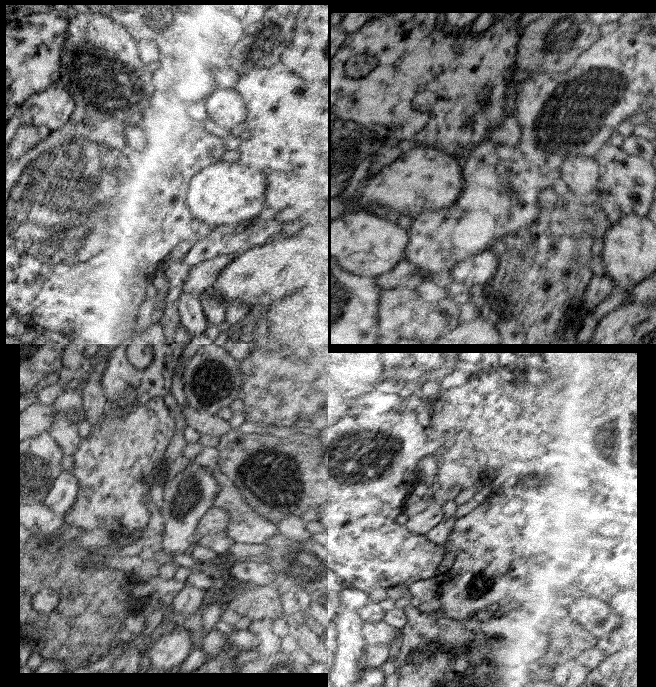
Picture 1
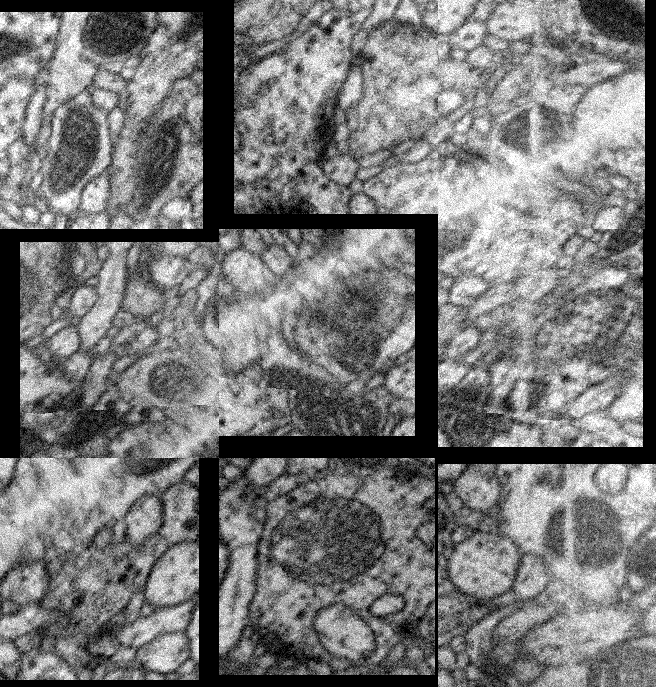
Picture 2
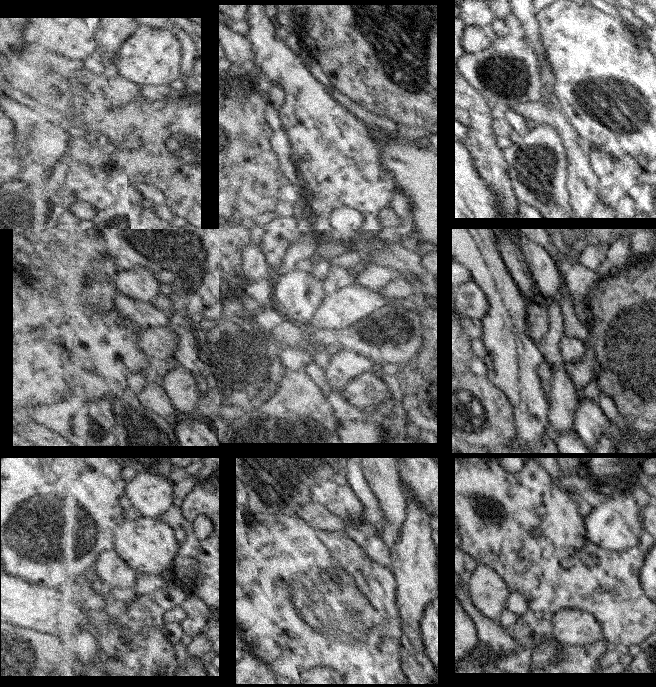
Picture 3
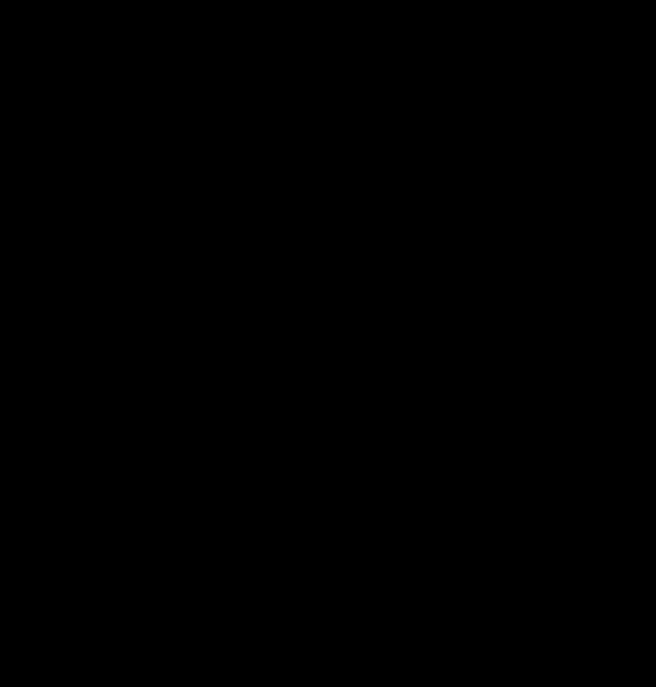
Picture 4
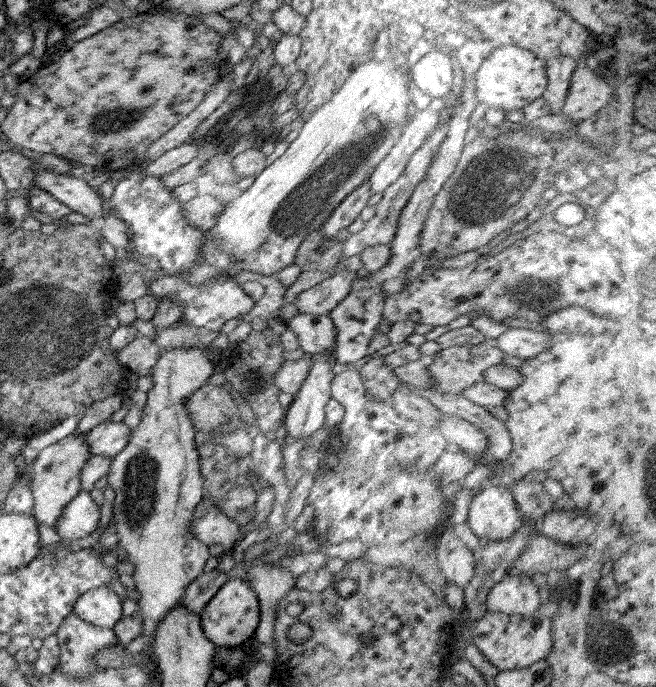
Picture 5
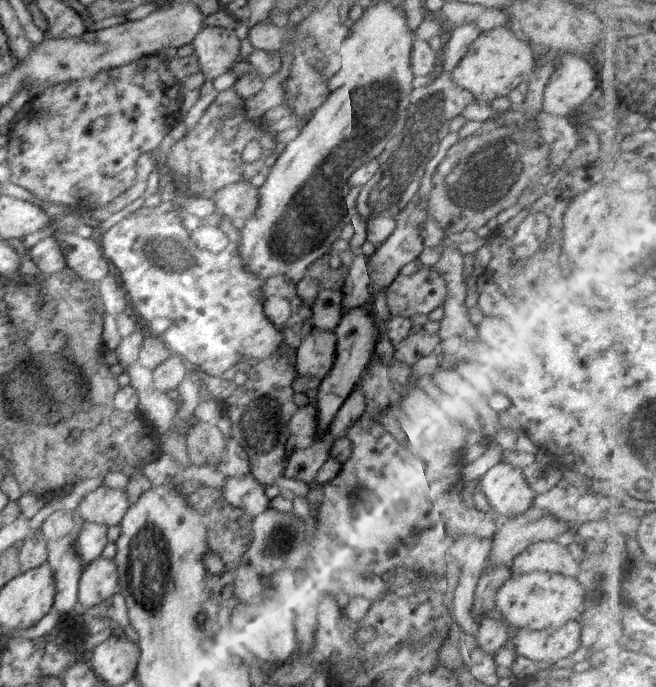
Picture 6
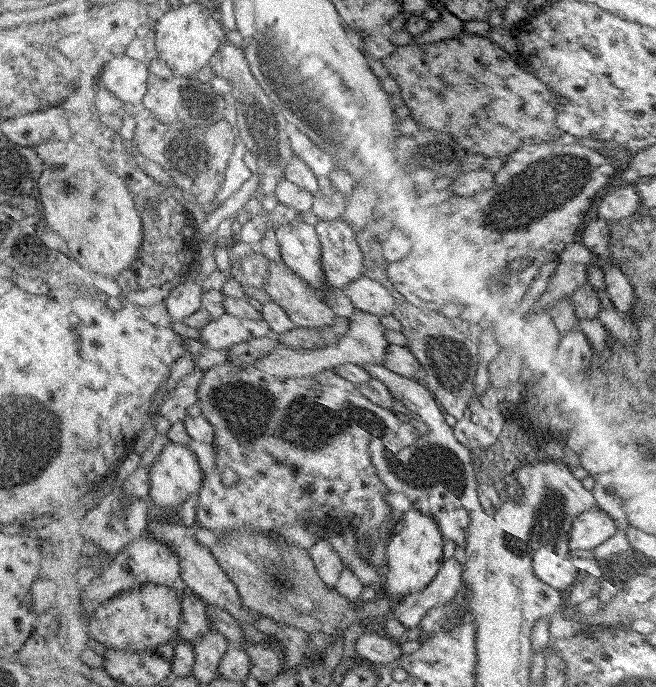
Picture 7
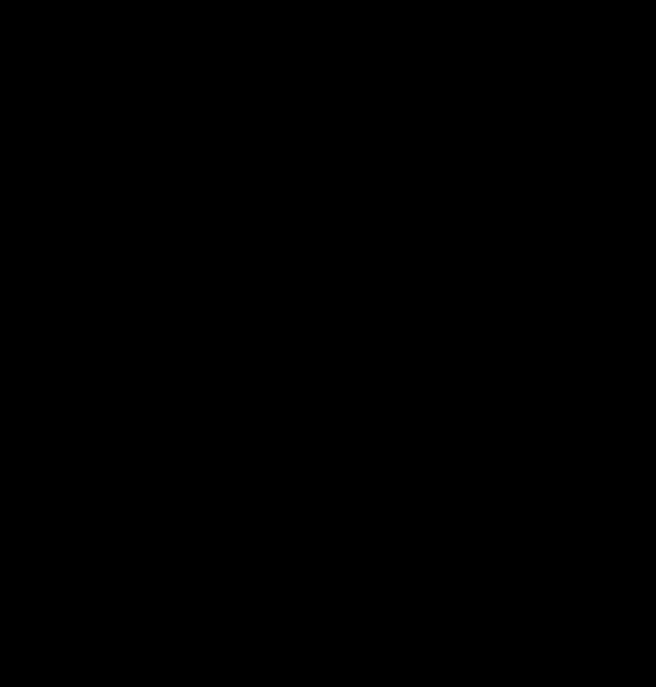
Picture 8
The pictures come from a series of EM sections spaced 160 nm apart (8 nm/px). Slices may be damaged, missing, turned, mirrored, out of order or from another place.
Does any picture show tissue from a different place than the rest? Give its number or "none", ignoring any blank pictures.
none

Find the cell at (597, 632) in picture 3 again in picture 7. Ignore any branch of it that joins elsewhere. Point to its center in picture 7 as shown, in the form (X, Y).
(555, 564)

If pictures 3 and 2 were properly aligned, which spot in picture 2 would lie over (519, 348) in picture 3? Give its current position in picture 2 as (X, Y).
(134, 307)

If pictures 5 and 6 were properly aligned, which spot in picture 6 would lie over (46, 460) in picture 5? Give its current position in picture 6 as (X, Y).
(58, 521)

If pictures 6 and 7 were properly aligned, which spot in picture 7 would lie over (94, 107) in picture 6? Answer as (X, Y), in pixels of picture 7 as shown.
(612, 46)

